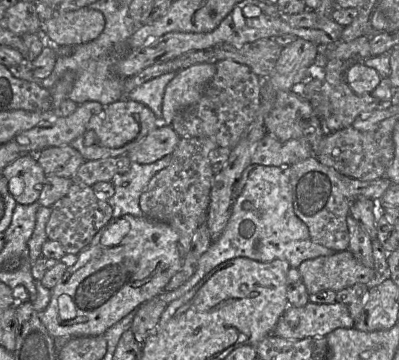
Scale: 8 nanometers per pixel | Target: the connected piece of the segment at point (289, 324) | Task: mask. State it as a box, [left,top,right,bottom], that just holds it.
[273,301,354,340]

